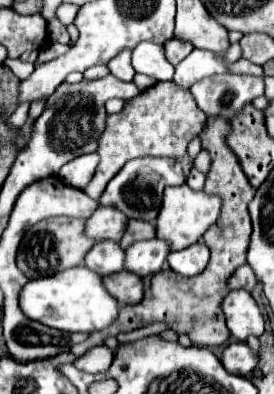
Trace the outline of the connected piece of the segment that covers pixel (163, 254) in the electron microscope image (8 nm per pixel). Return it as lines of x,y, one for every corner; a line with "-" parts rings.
153,238
149,242
135,242
127,248
127,270
139,274
141,278
157,274
171,252
169,242

